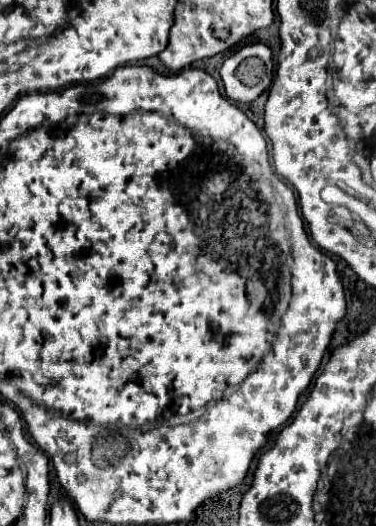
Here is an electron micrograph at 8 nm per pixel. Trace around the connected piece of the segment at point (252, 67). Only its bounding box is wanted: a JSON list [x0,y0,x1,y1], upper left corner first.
[220,43,272,103]

